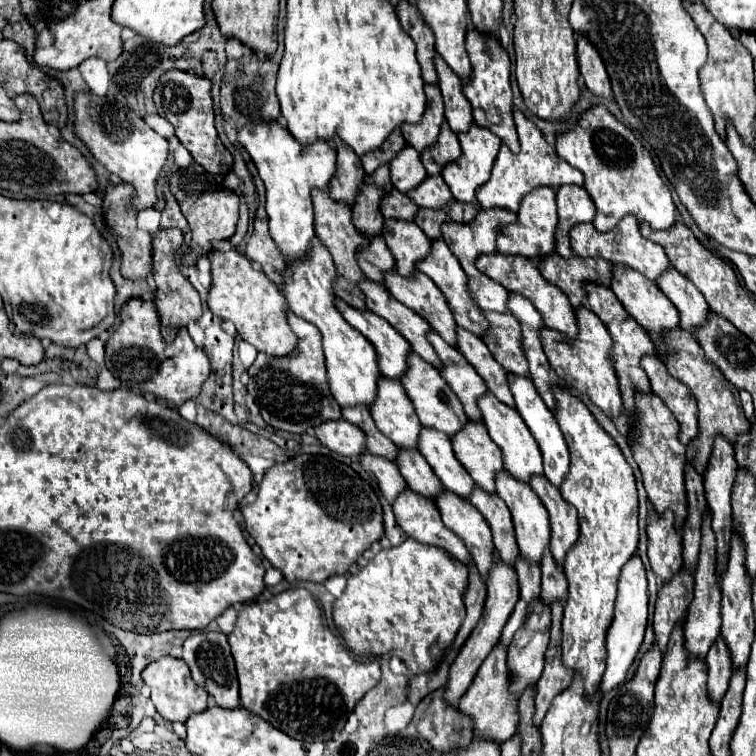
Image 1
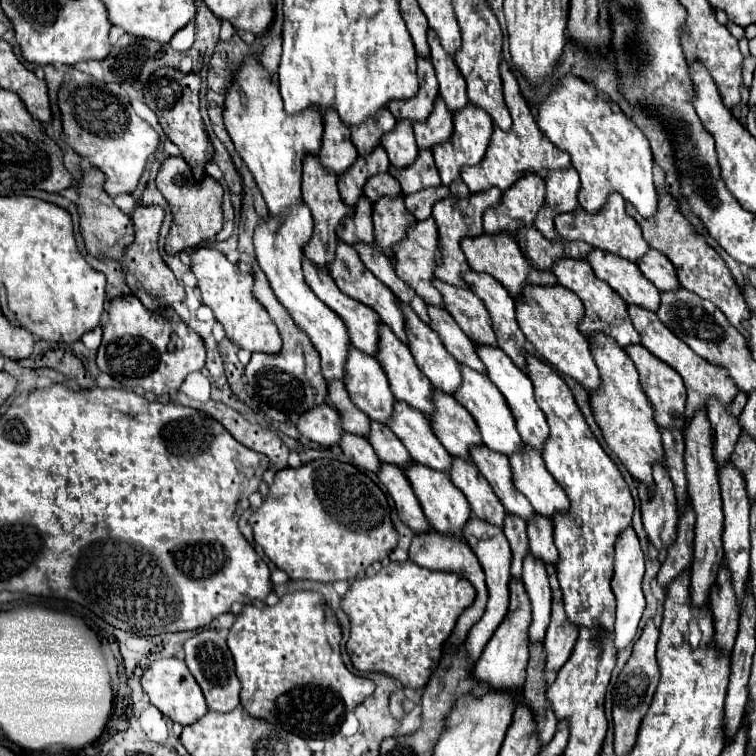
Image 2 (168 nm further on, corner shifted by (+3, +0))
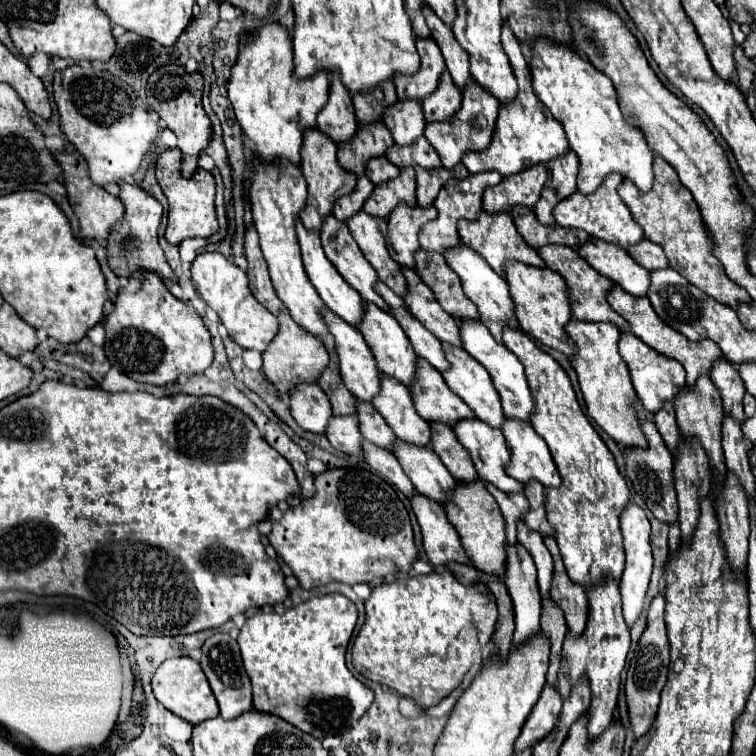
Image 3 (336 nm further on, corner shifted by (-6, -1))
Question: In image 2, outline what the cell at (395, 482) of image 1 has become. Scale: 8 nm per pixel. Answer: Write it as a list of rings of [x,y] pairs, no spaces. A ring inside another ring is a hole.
[[[342,433],[340,437],[340,449],[346,455],[348,463],[352,463],[354,467],[362,467],[368,471],[378,471],[380,467],[380,459],[374,453],[372,445],[368,443],[366,437],[360,435],[352,435],[352,433]]]

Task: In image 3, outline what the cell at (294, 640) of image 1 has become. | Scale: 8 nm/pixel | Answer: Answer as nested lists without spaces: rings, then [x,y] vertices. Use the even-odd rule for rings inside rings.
[[[327,594],[327,596],[317,596],[317,598],[311,598],[307,602],[301,602],[299,606],[293,606],[289,610],[285,610],[283,614],[277,614],[277,612],[257,612],[255,616],[247,618],[243,628],[241,628],[241,634],[237,638],[237,644],[241,648],[241,654],[243,654],[243,666],[251,678],[251,684],[253,684],[253,708],[259,710],[259,712],[269,712],[269,714],[277,714],[281,716],[283,720],[287,720],[289,724],[297,726],[299,730],[323,740],[329,732],[331,734],[343,734],[345,730],[349,730],[353,726],[353,722],[357,722],[367,710],[369,706],[373,704],[373,690],[369,686],[365,686],[363,682],[359,682],[347,668],[345,664],[345,650],[349,646],[349,640],[351,640],[351,634],[353,634],[353,628],[357,624],[357,608],[355,604],[345,598],[343,594]]]

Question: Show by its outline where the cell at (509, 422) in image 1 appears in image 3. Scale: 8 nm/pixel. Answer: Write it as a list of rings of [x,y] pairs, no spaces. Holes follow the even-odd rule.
[[[443,344],[443,350],[445,350],[447,360],[451,362],[451,368],[443,374],[447,386],[457,396],[461,396],[461,400],[477,414],[479,420],[483,420],[491,428],[501,428],[503,422],[505,422],[505,412],[501,408],[501,402],[499,402],[501,398],[497,396],[497,390],[493,388],[493,382],[491,382],[489,372],[473,356],[469,356],[463,348],[457,348],[457,346],[451,346],[451,344]]]

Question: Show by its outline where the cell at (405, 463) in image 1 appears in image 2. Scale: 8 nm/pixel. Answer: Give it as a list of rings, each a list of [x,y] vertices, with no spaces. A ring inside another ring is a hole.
[[[370,421],[368,441],[374,447],[376,455],[380,457],[380,461],[388,461],[398,467],[404,467],[410,461],[406,447],[400,443],[400,439],[388,427],[384,427],[384,423]]]

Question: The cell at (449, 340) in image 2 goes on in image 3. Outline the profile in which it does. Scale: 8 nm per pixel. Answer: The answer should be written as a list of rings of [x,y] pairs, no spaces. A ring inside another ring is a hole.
[[[403,268],[403,274],[409,280],[409,294],[405,296],[405,304],[409,306],[411,314],[441,342],[463,346],[457,320],[437,304],[431,288],[411,268]]]

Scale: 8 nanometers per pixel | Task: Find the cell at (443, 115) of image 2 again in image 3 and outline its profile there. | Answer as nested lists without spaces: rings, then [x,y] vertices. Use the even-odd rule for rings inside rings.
[[[443,72],[441,84],[437,86],[437,92],[433,92],[433,96],[427,96],[421,102],[425,122],[431,124],[433,120],[437,120],[437,122],[449,120],[461,108],[461,98],[463,98],[461,90],[453,84],[449,72]]]

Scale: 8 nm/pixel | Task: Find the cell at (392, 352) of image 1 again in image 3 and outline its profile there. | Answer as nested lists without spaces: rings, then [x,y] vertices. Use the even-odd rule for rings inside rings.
[[[297,222],[297,238],[299,238],[299,244],[301,244],[301,254],[303,254],[305,272],[307,272],[309,280],[311,280],[311,284],[315,286],[317,294],[321,296],[321,300],[327,304],[327,308],[329,308],[331,312],[335,312],[335,314],[337,314],[339,318],[343,318],[347,324],[351,324],[351,326],[357,328],[357,326],[361,324],[363,316],[365,316],[365,302],[363,302],[363,298],[359,296],[357,290],[353,290],[353,288],[341,278],[341,274],[339,274],[339,272],[333,268],[333,264],[327,260],[323,248],[321,248],[321,240],[319,240],[319,236],[317,236],[315,232],[307,232],[307,230],[303,228],[303,224]]]

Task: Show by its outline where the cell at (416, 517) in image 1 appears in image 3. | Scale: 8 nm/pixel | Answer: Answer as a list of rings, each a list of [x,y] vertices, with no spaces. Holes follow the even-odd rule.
[[[367,440],[363,442],[363,450],[365,450],[365,462],[375,468],[379,474],[383,474],[389,482],[393,482],[407,498],[413,498],[415,496],[415,488],[411,484],[411,480],[407,478],[405,470],[401,468],[399,460],[395,458],[393,452],[389,450],[383,450],[383,448],[377,448],[373,444],[369,444]]]

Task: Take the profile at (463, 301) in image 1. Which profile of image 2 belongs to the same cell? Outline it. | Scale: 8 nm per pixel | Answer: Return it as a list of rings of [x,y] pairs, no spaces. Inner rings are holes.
[[[428,217],[424,221],[416,221],[412,227],[408,227],[406,237],[400,243],[396,243],[396,247],[394,247],[394,259],[396,259],[394,271],[396,271],[396,275],[400,275],[400,279],[404,279],[426,303],[444,307],[440,293],[436,291],[436,287],[432,287],[434,265],[436,265],[436,261],[440,261],[438,231],[436,231],[436,223],[432,217]]]

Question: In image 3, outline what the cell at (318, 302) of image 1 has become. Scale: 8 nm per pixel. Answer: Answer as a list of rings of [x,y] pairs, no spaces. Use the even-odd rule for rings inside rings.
[[[259,164],[257,172],[253,172],[251,176],[251,208],[253,208],[253,222],[255,222],[255,230],[259,232],[259,244],[263,250],[263,256],[267,260],[269,266],[269,274],[275,286],[277,296],[283,300],[283,304],[289,308],[293,320],[309,330],[309,334],[317,336],[325,350],[329,354],[335,352],[335,344],[333,344],[333,336],[327,330],[325,324],[325,316],[323,312],[327,310],[325,304],[321,304],[321,298],[317,296],[313,284],[309,282],[303,262],[301,262],[301,250],[299,250],[299,242],[297,242],[297,232],[295,232],[295,224],[299,220],[299,214],[303,212],[305,204],[307,204],[307,182],[301,174],[301,168],[291,166],[291,164],[275,164],[275,166],[267,166],[267,164]]]

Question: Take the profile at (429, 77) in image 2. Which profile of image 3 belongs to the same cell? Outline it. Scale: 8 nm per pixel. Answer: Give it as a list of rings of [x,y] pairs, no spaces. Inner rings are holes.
[[[417,40],[417,50],[421,56],[421,70],[415,76],[395,76],[393,84],[397,88],[399,100],[423,100],[437,90],[439,78],[445,72],[445,60],[435,40]]]

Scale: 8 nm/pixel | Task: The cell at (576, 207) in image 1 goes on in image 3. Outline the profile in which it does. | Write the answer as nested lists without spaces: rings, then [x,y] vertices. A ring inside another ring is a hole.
[[[571,150],[565,156],[559,156],[557,160],[551,160],[547,164],[549,180],[541,192],[541,200],[533,208],[537,214],[537,220],[545,226],[553,226],[553,208],[559,200],[565,200],[577,190],[577,172],[579,172],[579,160],[577,154]]]

